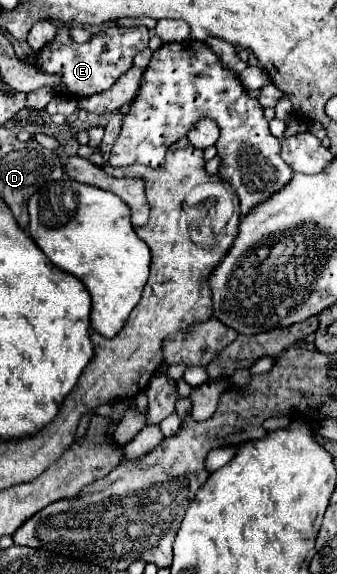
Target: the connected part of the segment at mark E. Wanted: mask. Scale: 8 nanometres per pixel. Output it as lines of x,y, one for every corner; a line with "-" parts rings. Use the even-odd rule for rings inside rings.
60,25
56,37
34,55
34,63
30,63
30,65
34,65
38,71
60,77
60,95
62,97
82,99
82,97
90,97
94,93
102,93
102,91
110,89
114,85
114,81
132,67
136,53
144,51
148,47
148,39
150,39
150,33
144,25
126,27
126,29
112,25
112,27
108,27
108,31
100,31
90,41
80,45
80,43
72,41
70,29
66,25

